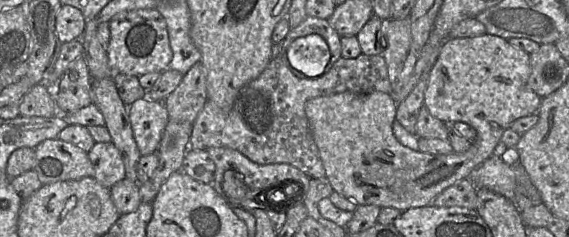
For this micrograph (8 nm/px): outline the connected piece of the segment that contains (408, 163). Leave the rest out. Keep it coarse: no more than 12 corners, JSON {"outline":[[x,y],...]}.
{"outline":[[449,38],[424,105],[465,122],[463,153],[402,145],[387,93],[308,100],[336,193],[401,212],[429,205],[538,112],[530,54]]}

